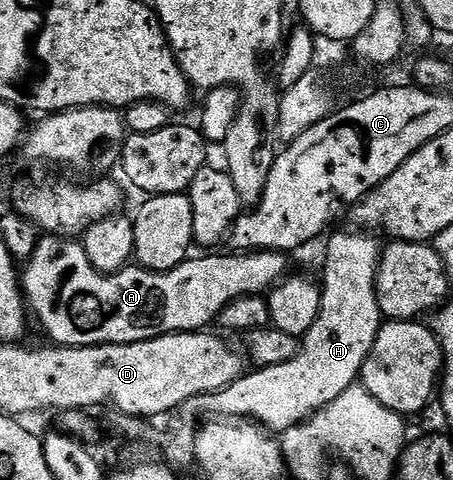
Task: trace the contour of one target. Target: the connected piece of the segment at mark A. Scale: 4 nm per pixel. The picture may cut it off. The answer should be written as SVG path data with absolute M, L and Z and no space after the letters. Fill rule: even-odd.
M42 237L39 238L38 247L33 255L30 256L25 264L24 270L20 275L22 285L22 294L29 310L38 318L38 323L42 326L42 331L47 335L51 344L60 347L99 347L109 343L135 343L136 341L148 341L161 335L174 335L177 331L201 331L209 328L209 323L213 324L218 315L229 303L237 299L243 299L249 295L262 295L269 292L287 274L286 259L287 256L280 251L255 251L253 253L229 253L230 255L214 255L218 253L206 253L203 259L187 258L185 263L181 263L176 269L171 271L145 271L144 268L137 265L127 265L115 275L101 275L88 261L88 253L84 253L81 242L67 241L62 237Z

